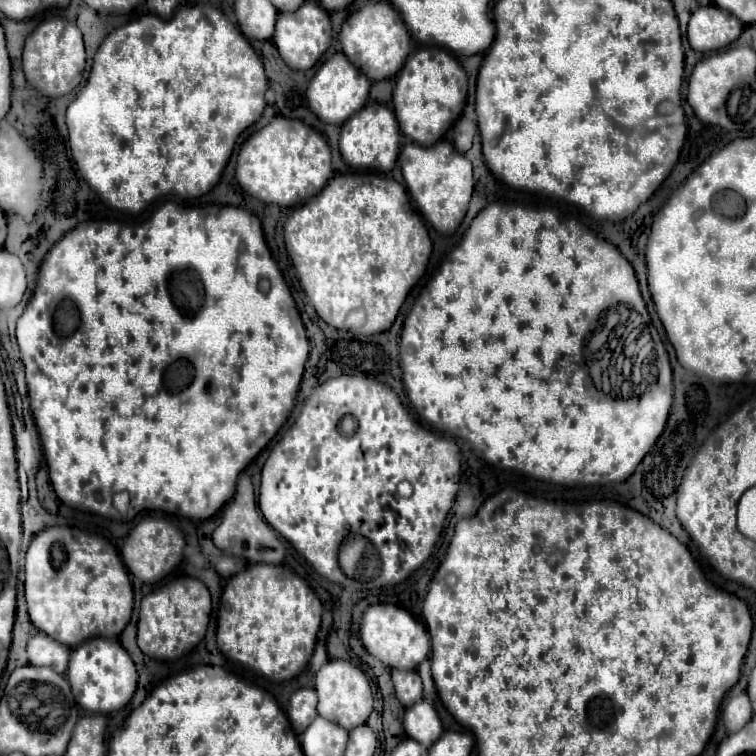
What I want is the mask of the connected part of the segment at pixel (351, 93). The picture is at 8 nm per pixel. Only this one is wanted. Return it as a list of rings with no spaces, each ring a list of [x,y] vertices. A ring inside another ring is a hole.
[[[337,52],[321,64],[319,72],[309,82],[307,104],[323,122],[343,124],[347,118],[351,118],[355,112],[359,112],[365,106],[369,88],[371,88],[371,80],[365,74],[359,74],[359,70],[347,60],[345,54]]]

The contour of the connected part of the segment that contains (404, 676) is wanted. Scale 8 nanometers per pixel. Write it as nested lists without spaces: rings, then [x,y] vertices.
[[[393,670],[393,686],[395,686],[395,694],[399,698],[399,702],[403,706],[413,706],[417,700],[421,700],[421,678],[415,670],[403,672],[403,670]]]

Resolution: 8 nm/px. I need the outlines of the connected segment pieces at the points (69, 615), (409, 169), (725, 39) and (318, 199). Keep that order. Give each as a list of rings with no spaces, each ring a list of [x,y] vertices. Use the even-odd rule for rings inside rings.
[[[69,526],[39,532],[25,556],[25,598],[35,628],[73,648],[87,638],[117,638],[133,612],[133,588],[115,546]]]
[[[441,140],[437,142],[435,146],[419,146],[419,144],[407,144],[403,146],[401,154],[399,154],[399,164],[401,164],[401,170],[403,170],[403,178],[405,178],[405,184],[407,184],[407,190],[411,194],[411,198],[415,200],[419,212],[423,214],[423,218],[441,234],[453,234],[459,224],[463,222],[465,218],[465,212],[467,212],[467,204],[471,200],[471,192],[473,192],[473,168],[471,168],[471,162],[459,154],[455,150],[455,146],[447,140]]]
[[[703,6],[691,14],[687,40],[697,52],[711,52],[729,46],[743,32],[743,24],[717,6]]]
[[[337,174],[317,196],[294,208],[283,234],[317,316],[353,334],[389,330],[431,256],[427,226],[411,206],[405,186],[379,174]]]

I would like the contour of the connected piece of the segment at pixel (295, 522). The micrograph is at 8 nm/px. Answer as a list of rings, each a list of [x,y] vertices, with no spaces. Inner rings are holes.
[[[337,376],[337,378],[329,378],[327,382],[319,384],[313,394],[305,400],[303,404],[303,410],[299,414],[299,420],[295,420],[295,424],[287,430],[287,434],[281,438],[281,442],[277,442],[263,466],[263,472],[261,472],[261,492],[259,492],[259,508],[265,516],[265,520],[285,538],[293,544],[293,548],[323,576],[323,578],[329,578],[329,582],[337,582],[337,584],[345,584],[347,580],[343,580],[343,570],[339,568],[339,562],[337,562],[337,554],[339,554],[339,546],[343,542],[345,536],[349,534],[361,534],[365,538],[369,538],[375,548],[381,548],[379,554],[381,554],[381,580],[379,580],[379,586],[391,586],[391,584],[399,584],[403,582],[411,572],[415,572],[433,552],[433,546],[443,530],[443,522],[453,506],[453,500],[455,500],[455,494],[459,490],[459,470],[461,470],[461,462],[459,462],[459,448],[457,444],[453,442],[453,438],[447,438],[439,432],[433,432],[433,430],[425,430],[419,422],[415,422],[409,412],[403,408],[399,396],[387,386],[387,384],[381,384],[373,378],[365,378],[365,376]],[[345,414],[351,414],[359,420],[359,428],[353,436],[343,436],[339,434],[337,430],[337,424],[339,420],[345,416]],[[407,480],[411,486],[413,486],[413,494],[409,498],[403,498],[397,494],[397,484]]]

